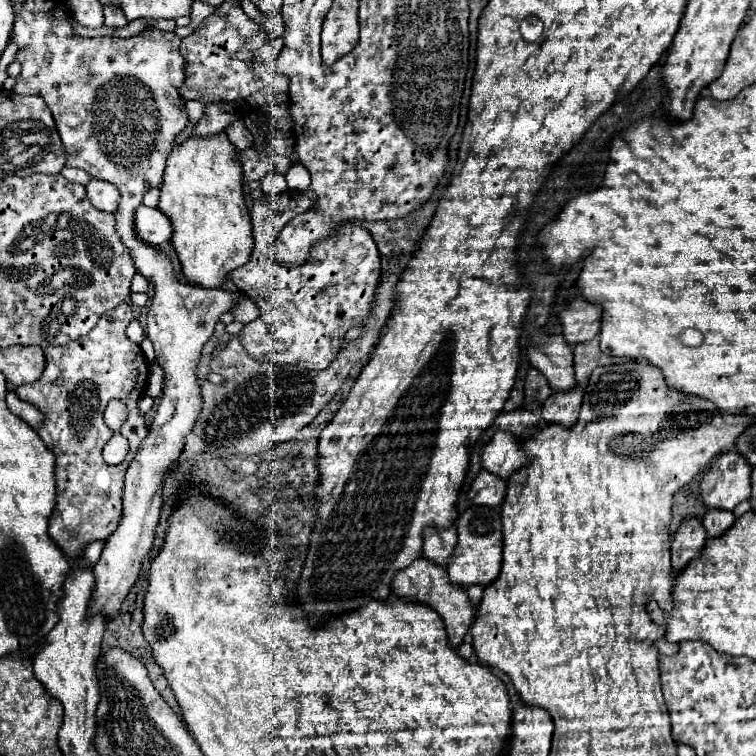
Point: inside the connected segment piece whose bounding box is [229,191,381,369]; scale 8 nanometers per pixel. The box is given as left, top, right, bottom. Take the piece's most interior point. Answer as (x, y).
(303, 312)

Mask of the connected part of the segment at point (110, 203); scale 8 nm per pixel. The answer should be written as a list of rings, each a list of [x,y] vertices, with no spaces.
[[[91,179],[85,185],[85,189],[87,189],[87,197],[89,197],[91,205],[95,205],[97,209],[107,211],[107,213],[113,213],[117,209],[119,191],[117,191],[115,185],[101,181],[101,179]]]

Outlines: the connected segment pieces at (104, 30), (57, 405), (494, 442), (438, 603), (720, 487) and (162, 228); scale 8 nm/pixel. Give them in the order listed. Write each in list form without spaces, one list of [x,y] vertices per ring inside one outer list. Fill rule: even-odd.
[[[75,25],[75,33],[79,33],[79,35],[83,35],[83,37],[105,37],[105,35],[113,35],[117,29],[113,29],[113,27],[107,27],[107,25],[103,25],[103,27],[99,27],[99,29],[87,29],[87,27],[83,27],[83,25]]]
[[[129,303],[119,305],[117,309],[107,311],[95,329],[79,341],[71,341],[59,347],[47,347],[45,359],[47,365],[39,381],[23,387],[15,387],[15,395],[27,403],[37,405],[45,421],[39,427],[39,435],[55,453],[55,483],[57,483],[57,505],[49,519],[49,535],[63,549],[67,557],[75,557],[85,549],[89,541],[107,539],[115,531],[121,517],[121,495],[123,495],[123,477],[133,461],[141,441],[147,437],[145,419],[137,409],[137,401],[147,393],[147,375],[149,363],[135,341],[125,335],[127,325],[133,321],[133,311]],[[75,391],[75,403],[73,403]],[[111,399],[119,399],[127,405],[127,421],[121,425],[121,435],[129,441],[129,455],[121,465],[107,465],[103,461],[103,447],[113,437],[113,431],[103,419],[103,411]],[[75,417],[75,421],[73,421]],[[67,505],[79,509],[81,531],[75,535],[65,527],[61,513]]]
[[[497,431],[497,433],[491,437],[491,441],[481,447],[481,465],[483,465],[483,469],[487,469],[487,471],[491,471],[491,473],[509,479],[509,475],[511,475],[515,469],[519,469],[519,465],[527,465],[527,457],[525,457],[525,453],[519,449],[517,437],[515,437],[513,433],[509,433],[509,431]]]
[[[419,557],[407,569],[399,571],[399,575],[393,577],[391,591],[395,595],[399,595],[399,597],[407,597],[409,601],[419,601],[419,603],[425,603],[431,609],[435,609],[439,613],[439,617],[443,619],[443,623],[445,623],[445,629],[447,629],[447,635],[449,635],[449,641],[451,641],[453,649],[457,649],[461,645],[465,633],[469,631],[469,627],[473,623],[475,611],[473,611],[473,607],[469,603],[469,597],[467,597],[465,589],[451,583],[445,567],[435,565],[427,557]]]
[[[735,451],[723,453],[715,459],[713,469],[709,469],[701,481],[701,499],[705,503],[705,507],[717,507],[717,509],[733,509],[735,505],[739,505],[741,501],[745,501],[747,497],[751,497],[751,465],[747,465],[747,461],[743,461],[743,457],[739,457]]]
[[[141,205],[135,213],[135,227],[139,237],[151,245],[161,245],[173,237],[173,225],[169,217],[157,207],[153,209]]]

